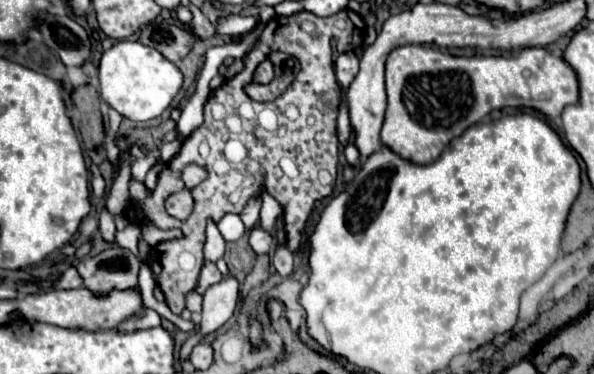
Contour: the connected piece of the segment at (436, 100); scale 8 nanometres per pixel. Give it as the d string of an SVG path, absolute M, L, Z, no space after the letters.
M400 46L390 52L386 60L386 90L388 90L388 110L382 126L382 144L392 152L414 164L434 162L446 144L460 136L468 126L478 124L492 110L506 106L534 108L548 118L562 114L564 106L576 104L578 84L576 74L560 56L548 54L544 48L522 48L518 56L452 56L444 54L432 46Z

